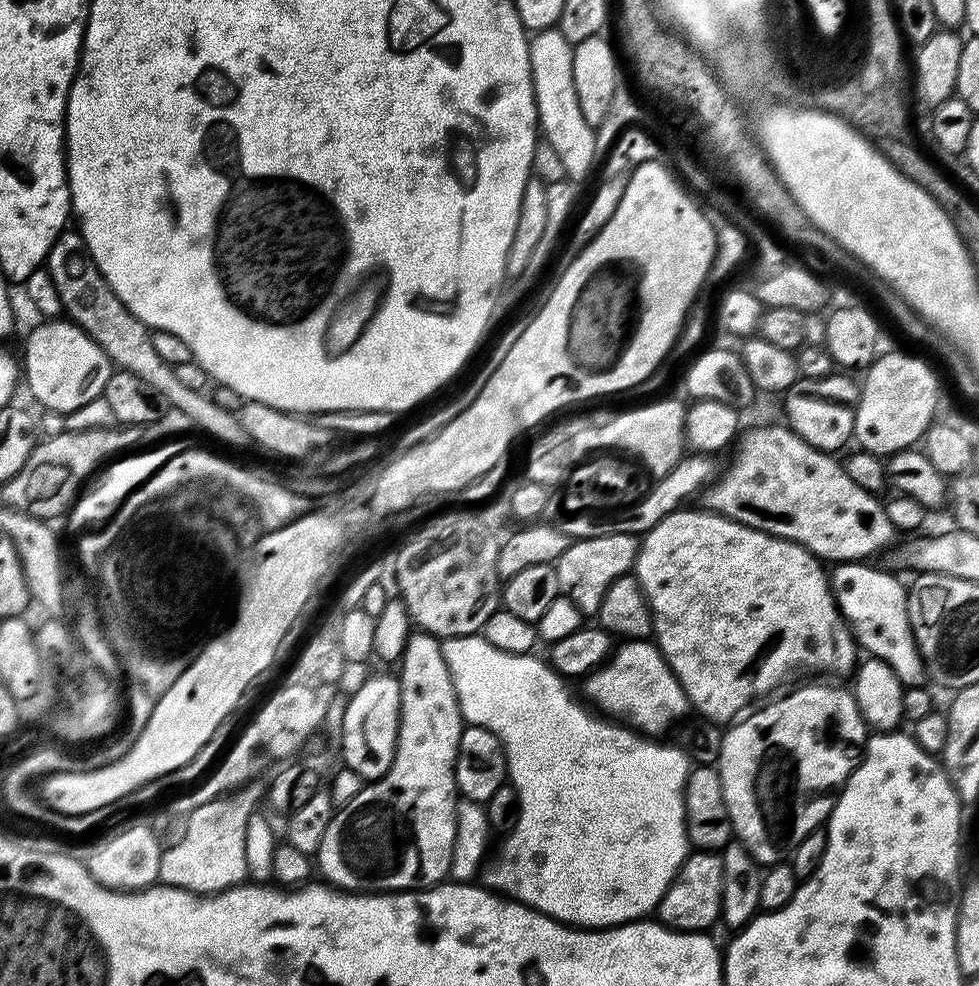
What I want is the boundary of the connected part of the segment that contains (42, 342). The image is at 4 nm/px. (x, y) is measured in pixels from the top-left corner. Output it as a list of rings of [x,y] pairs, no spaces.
[[[64,318],[40,322],[28,336],[22,356],[22,376],[28,379],[32,396],[44,408],[67,414],[79,410],[92,400],[103,397],[104,387],[114,370],[107,353],[76,324]]]

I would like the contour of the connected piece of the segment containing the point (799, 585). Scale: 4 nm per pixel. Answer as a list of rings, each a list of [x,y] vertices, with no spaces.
[[[684,511],[671,512],[669,516],[662,518],[662,522],[658,522],[658,526],[643,533],[640,540],[640,553],[636,556],[634,565],[634,575],[640,588],[644,591],[649,608],[652,609],[654,643],[664,656],[665,662],[672,669],[682,690],[688,696],[689,705],[693,709],[697,708],[700,711],[697,713],[703,719],[721,722],[720,720],[729,719],[728,721],[731,721],[733,718],[739,717],[749,707],[747,704],[751,700],[775,693],[777,691],[775,688],[787,676],[792,676],[795,672],[833,672],[836,676],[846,675],[845,677],[847,677],[855,669],[858,663],[857,642],[853,639],[848,624],[845,623],[844,617],[837,609],[836,600],[832,595],[832,585],[829,583],[829,575],[826,573],[825,565],[817,557],[813,556],[807,548],[794,543],[793,540],[784,540],[781,536],[772,536],[768,532],[760,532],[756,528],[747,528],[746,525],[739,524],[737,520],[728,520],[725,516],[716,515],[715,512]]]

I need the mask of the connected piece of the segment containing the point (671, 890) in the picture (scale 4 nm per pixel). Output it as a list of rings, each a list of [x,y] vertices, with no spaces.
[[[696,850],[687,856],[672,884],[662,894],[654,916],[664,927],[674,928],[677,932],[704,932],[720,920],[721,900],[722,864],[719,855]]]

